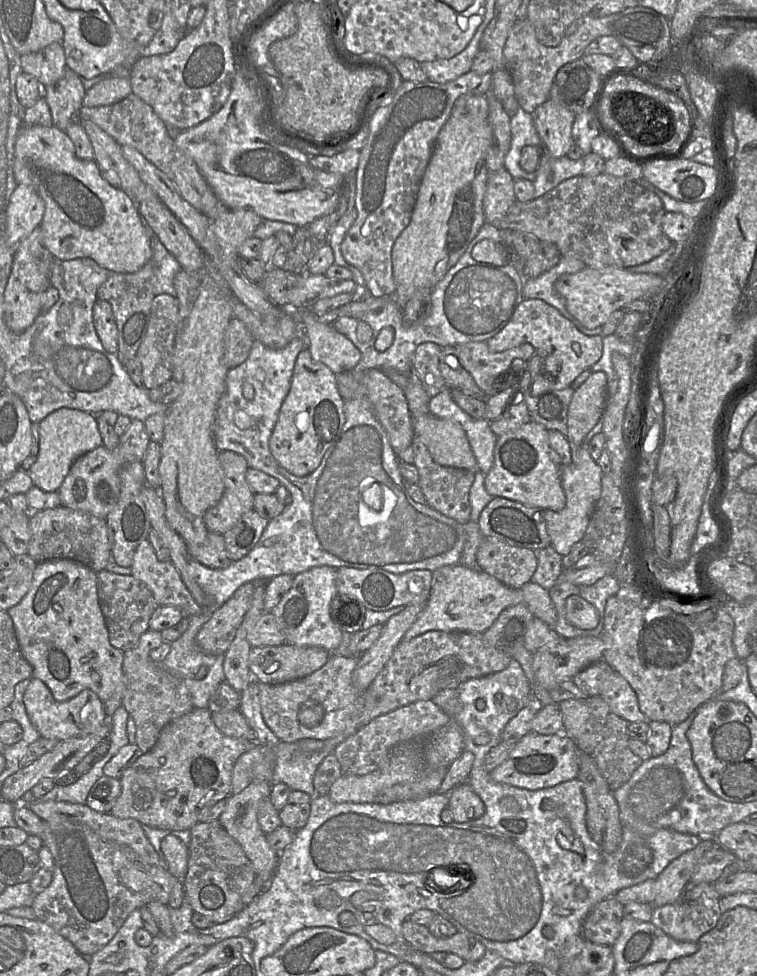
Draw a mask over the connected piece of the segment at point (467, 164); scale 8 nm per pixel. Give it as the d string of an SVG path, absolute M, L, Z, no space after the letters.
M462 95L456 100L449 119L441 128L419 186L410 223L398 236L392 248L393 277L396 285L394 296L401 308L404 308L416 290L432 289L445 276L486 222L483 199L489 176L486 155L492 140L492 128L488 118L473 118L466 111L469 96L471 95Z

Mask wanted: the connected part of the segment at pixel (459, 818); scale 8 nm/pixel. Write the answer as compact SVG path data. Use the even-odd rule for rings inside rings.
M465 781L450 791L448 809L455 822L468 822L480 818L485 805L478 794Z

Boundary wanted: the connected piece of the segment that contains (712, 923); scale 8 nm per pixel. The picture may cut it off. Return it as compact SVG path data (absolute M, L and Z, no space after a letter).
M689 883L676 902L653 909L650 922L677 941L698 942L702 935L716 926L723 913L720 909L720 899L721 896L715 890L713 883L697 885Z

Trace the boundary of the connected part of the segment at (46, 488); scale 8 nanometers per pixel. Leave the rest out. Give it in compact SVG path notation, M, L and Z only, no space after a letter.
M60 408L40 422L40 449L35 463L28 470L35 487L44 492L58 492L72 463L78 457L102 446L97 416L78 409Z

